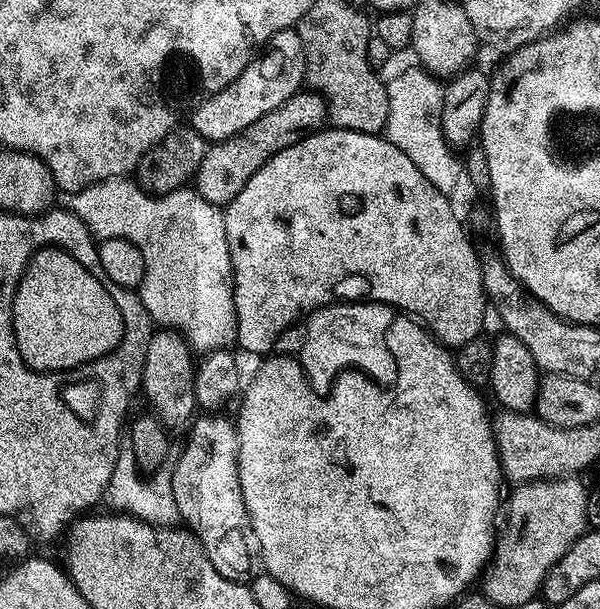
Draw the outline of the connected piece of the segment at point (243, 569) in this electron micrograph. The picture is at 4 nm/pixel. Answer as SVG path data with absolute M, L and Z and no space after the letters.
M200 415L191 422L191 427L192 434L189 435L180 458L177 459L176 465L171 466L174 503L178 503L180 521L186 523L187 528L200 540L210 563L218 567L223 577L241 583L251 582L251 577L261 576L262 566L258 535L254 535L254 527L250 523L238 479L238 435L235 424L229 418L227 421L224 415Z

